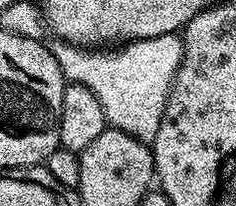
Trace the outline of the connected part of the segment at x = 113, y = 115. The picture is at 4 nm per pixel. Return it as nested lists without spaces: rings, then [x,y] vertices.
[[[178,33],[127,41],[118,48],[83,47],[60,40],[55,40],[52,48],[56,55],[56,63],[60,63],[60,71],[65,75],[67,82],[88,87],[88,91],[92,91],[92,95],[100,99],[100,107],[104,107],[106,120],[113,128],[132,135],[137,141],[153,142],[156,131],[160,131],[160,119],[166,110],[170,89],[174,86],[174,76],[182,62],[182,38]]]

